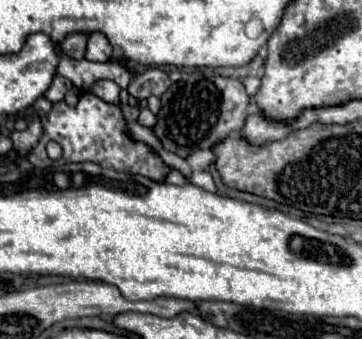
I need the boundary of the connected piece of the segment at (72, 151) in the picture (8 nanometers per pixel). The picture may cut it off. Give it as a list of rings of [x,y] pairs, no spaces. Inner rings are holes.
[[[88,91],[82,93],[74,107],[70,107],[66,101],[54,103],[52,111],[42,117],[42,127],[44,127],[44,135],[42,135],[40,143],[28,155],[24,155],[24,159],[28,159],[28,163],[36,169],[46,169],[46,167],[64,165],[64,163],[92,161],[92,163],[98,163],[108,169],[144,175],[158,183],[164,181],[166,175],[172,171],[172,167],[168,167],[150,145],[130,137],[128,123],[124,119],[120,105],[106,103],[100,97],[96,97],[94,93],[88,93]],[[48,141],[56,141],[62,147],[64,153],[58,161],[48,159],[48,155],[46,155]]]

